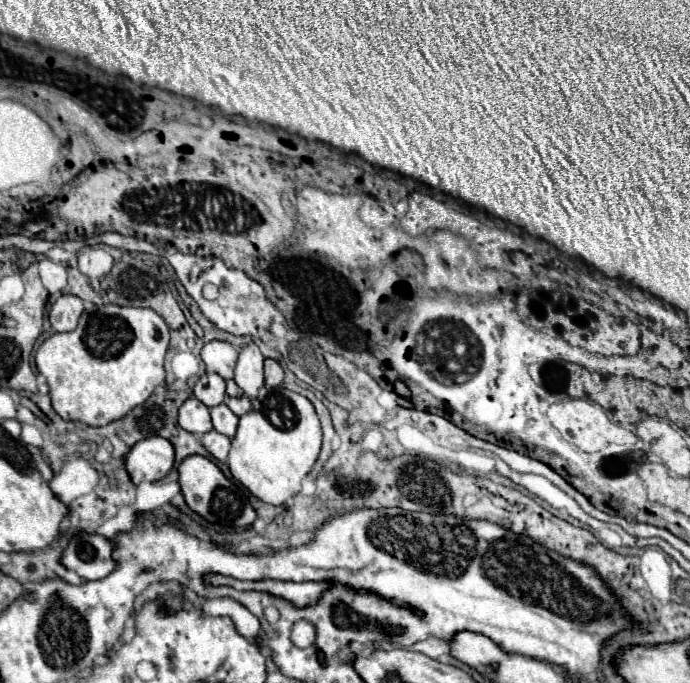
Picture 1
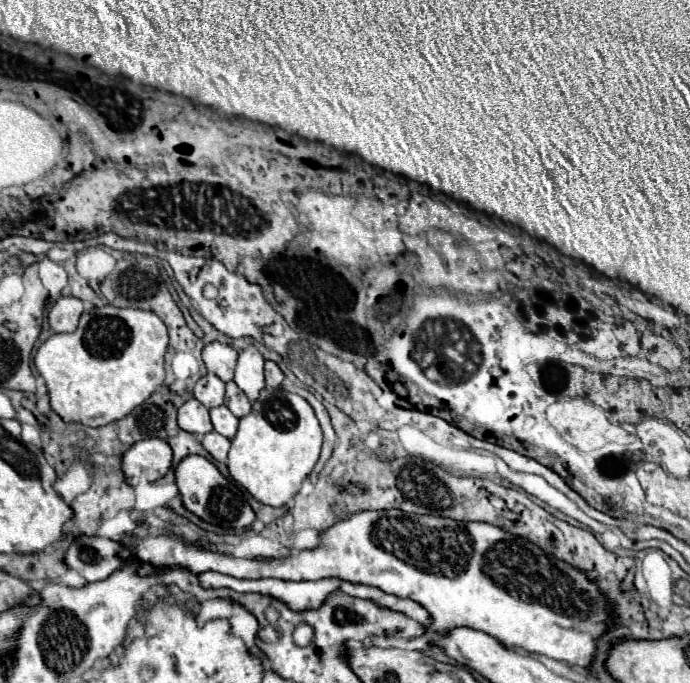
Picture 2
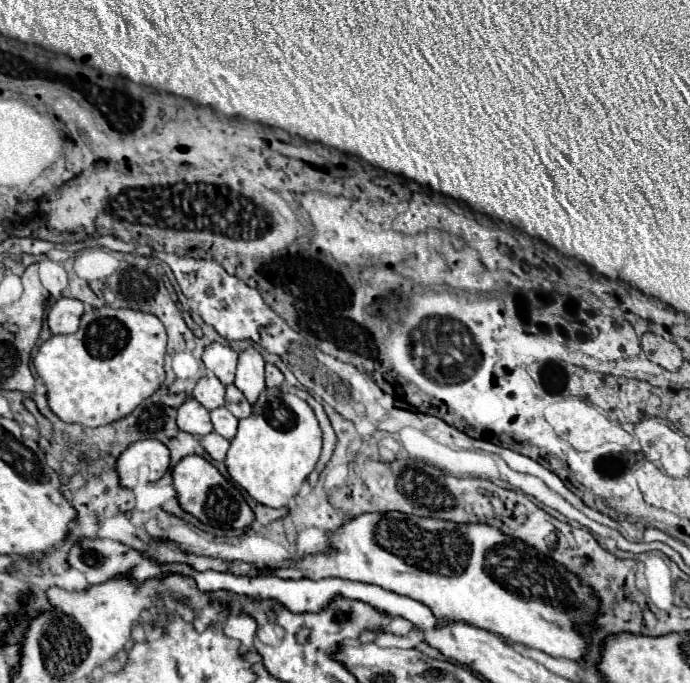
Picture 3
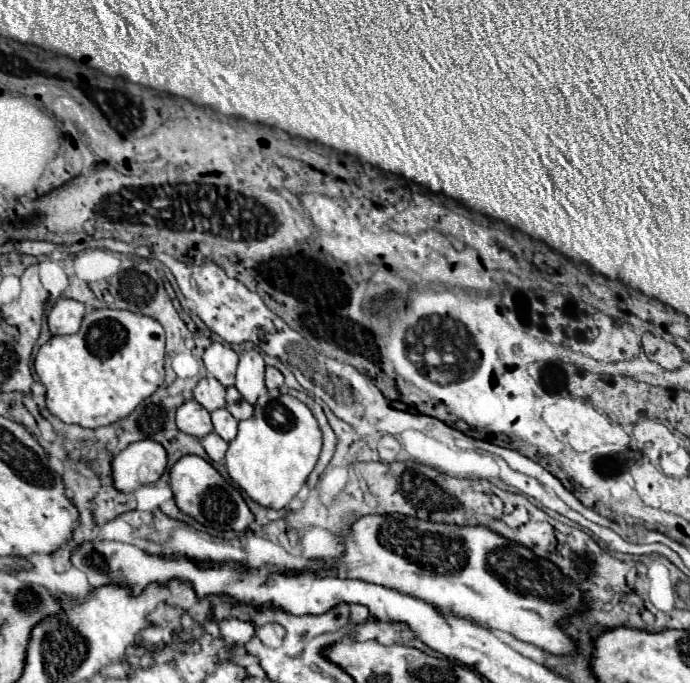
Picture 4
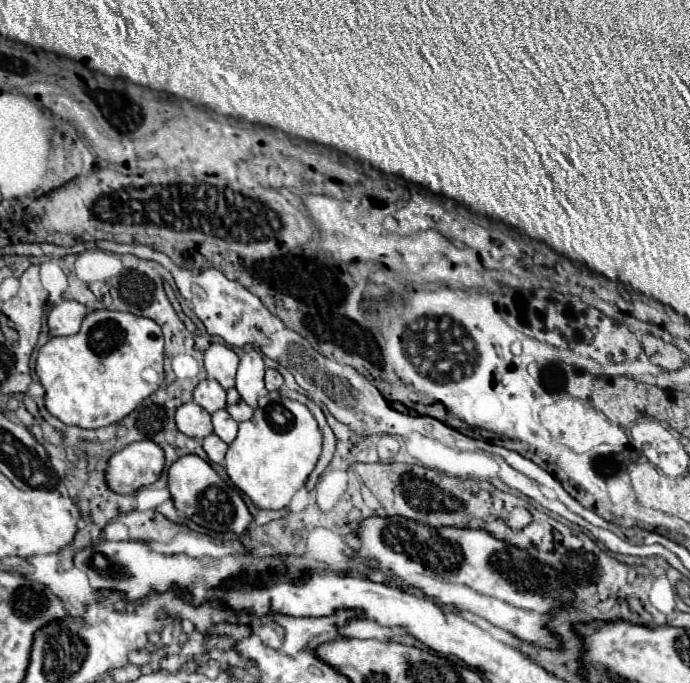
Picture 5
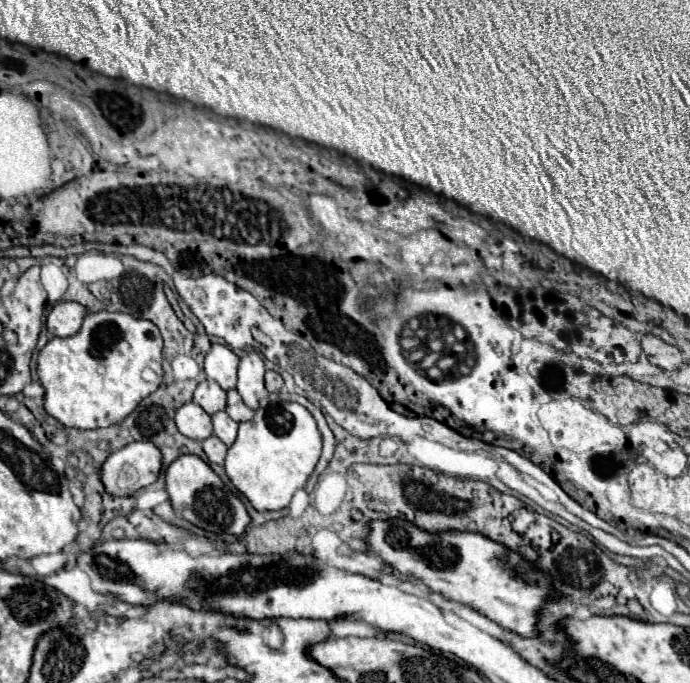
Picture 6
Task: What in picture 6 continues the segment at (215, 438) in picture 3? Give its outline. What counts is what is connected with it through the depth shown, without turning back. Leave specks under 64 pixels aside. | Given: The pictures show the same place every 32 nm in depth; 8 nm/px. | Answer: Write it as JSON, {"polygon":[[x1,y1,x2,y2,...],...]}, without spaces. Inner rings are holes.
{"polygon":[[216,436,206,438,206,440,202,442,202,450,206,452,206,456,208,456,210,462,214,462,214,464,218,464,218,466,224,466,224,458,226,458,226,450,228,450,228,448,226,448]]}

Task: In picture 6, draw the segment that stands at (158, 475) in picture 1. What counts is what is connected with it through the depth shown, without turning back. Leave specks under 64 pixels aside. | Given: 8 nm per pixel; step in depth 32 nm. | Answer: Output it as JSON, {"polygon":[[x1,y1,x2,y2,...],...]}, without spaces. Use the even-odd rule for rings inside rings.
{"polygon":[[132,442,116,452,112,452,106,462,100,468,100,478,104,484,104,490,112,496,132,496,136,490,150,486,156,482,158,472,162,466,162,454,152,442]]}

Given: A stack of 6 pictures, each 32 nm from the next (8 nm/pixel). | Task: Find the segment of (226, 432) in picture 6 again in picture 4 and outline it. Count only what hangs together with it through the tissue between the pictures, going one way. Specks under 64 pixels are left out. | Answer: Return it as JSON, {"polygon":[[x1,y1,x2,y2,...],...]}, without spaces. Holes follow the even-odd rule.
{"polygon":[[226,408,214,410,212,412,212,424,214,424,214,432,226,440,232,442,236,438,236,430,238,430,238,422,232,418,232,414]]}

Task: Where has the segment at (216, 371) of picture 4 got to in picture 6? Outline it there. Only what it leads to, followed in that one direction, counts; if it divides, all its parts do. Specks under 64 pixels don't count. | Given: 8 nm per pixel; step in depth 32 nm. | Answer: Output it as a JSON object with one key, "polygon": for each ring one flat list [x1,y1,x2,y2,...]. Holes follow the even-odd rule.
{"polygon":[[214,344,212,350,206,354,204,372,208,380,214,380,224,390,232,390,236,386,236,372,238,372,238,356,222,344]]}

